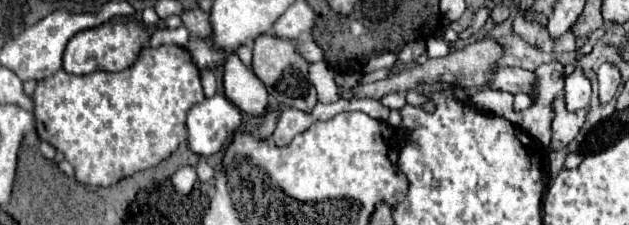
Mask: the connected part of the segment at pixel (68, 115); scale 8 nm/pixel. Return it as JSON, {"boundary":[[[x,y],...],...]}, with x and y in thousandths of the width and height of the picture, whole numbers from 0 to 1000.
{"boundary":[[[259,196],[253,213],[231,213],[231,249],[196,320],[148,320],[119,338],[103,311],[62,356],[52,462],[59,596],[78,631],[116,729],[126,809],[141,827],[180,827],[215,764],[237,756],[272,693],[288,631],[297,622],[297,498],[313,453],[323,453],[323,391],[316,364],[316,302],[307,284],[297,222]]]}

